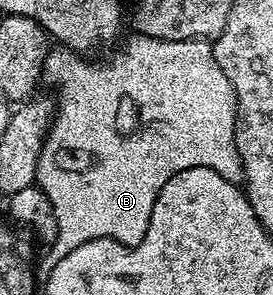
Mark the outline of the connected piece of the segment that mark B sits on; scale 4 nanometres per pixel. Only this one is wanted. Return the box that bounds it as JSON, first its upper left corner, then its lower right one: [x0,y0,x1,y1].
[36,36,243,275]

